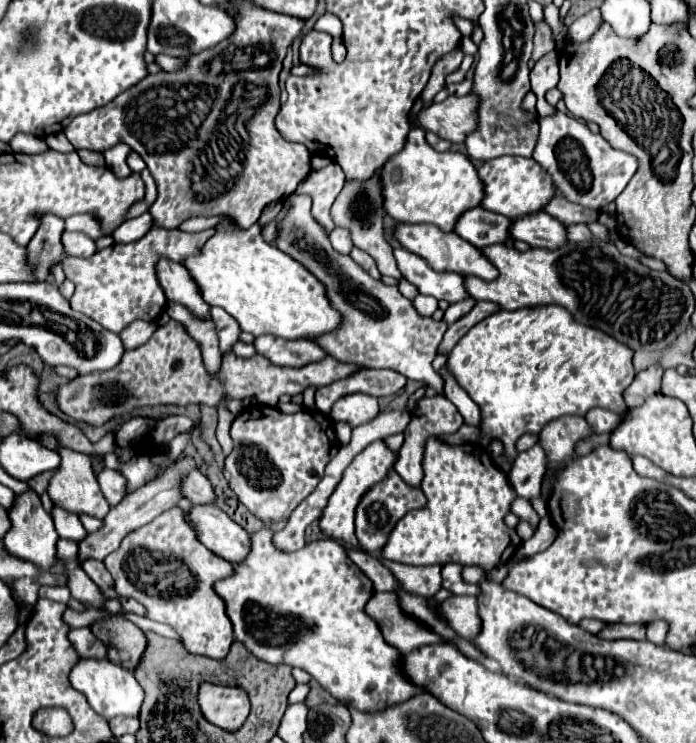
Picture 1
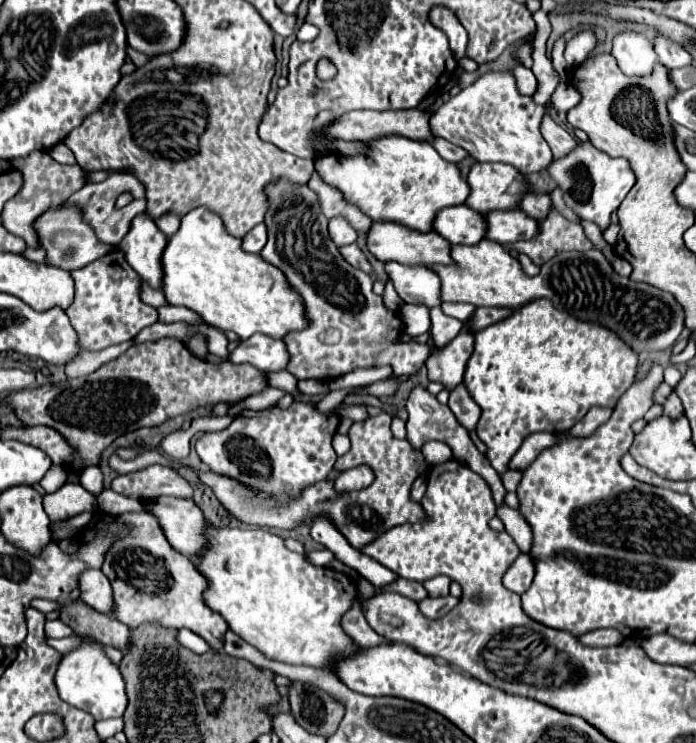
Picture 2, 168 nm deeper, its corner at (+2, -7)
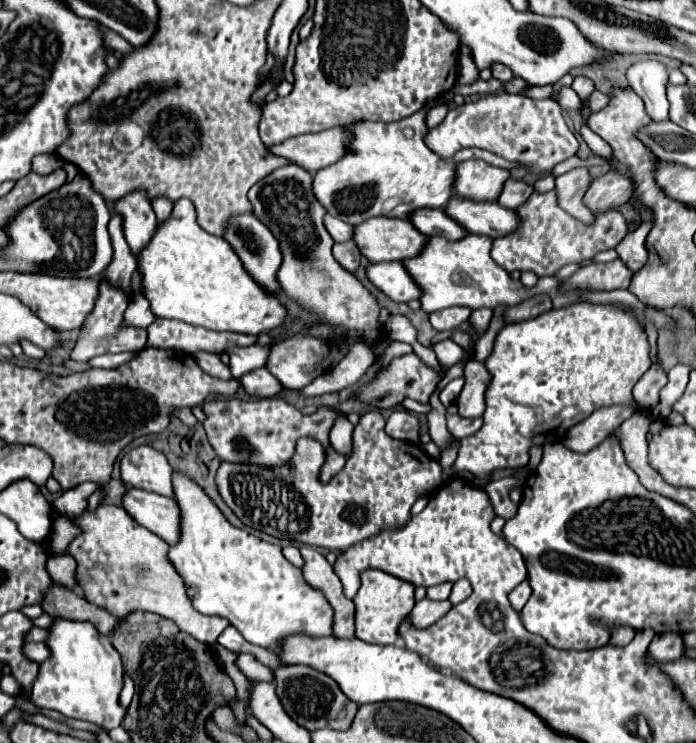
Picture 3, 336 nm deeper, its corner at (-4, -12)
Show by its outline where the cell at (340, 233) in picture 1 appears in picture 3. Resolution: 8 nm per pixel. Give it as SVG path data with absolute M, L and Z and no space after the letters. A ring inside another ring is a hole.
M330 214L324 216L324 224L326 224L330 236L332 236L336 242L348 242L348 240L354 238L354 226L352 226L352 224L346 224L346 222L330 216Z

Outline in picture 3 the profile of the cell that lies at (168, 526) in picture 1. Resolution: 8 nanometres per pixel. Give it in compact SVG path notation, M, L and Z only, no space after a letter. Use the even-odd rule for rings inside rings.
M100 504L94 512L84 512L74 522L82 528L82 534L74 538L66 554L78 562L76 578L86 600L108 610L118 620L126 620L134 612L154 612L174 620L180 630L196 640L216 644L228 622L194 610L182 576L168 560L170 546L160 536L142 528L124 508L110 504Z

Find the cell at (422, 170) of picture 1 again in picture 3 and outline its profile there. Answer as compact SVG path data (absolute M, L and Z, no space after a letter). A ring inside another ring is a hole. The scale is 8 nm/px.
M424 106L422 110L398 122L358 122L352 126L354 138L350 144L350 152L336 164L326 166L314 174L314 194L318 196L320 204L328 210L328 214L358 226L372 216L408 220L420 208L446 208L446 204L454 198L456 164L432 152L424 142L428 134L426 116L430 108L434 106Z

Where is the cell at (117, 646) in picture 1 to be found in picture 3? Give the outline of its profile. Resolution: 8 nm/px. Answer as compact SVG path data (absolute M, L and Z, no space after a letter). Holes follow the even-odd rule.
M58 584L50 588L50 592L46 594L46 600L42 602L42 608L52 618L90 622L98 628L98 632L106 636L112 636L114 628L118 628L118 620L110 612L106 612L104 608L98 608L96 604L90 604L84 596L78 596L72 590Z

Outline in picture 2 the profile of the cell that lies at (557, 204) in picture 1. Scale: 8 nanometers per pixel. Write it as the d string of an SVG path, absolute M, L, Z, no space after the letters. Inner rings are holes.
M526 191L526 193L524 193L524 199L520 199L520 209L522 209L528 217L532 217L532 219L536 219L536 221L544 219L544 217L548 215L550 207L552 207L552 201L550 201L550 197L544 195L544 193Z

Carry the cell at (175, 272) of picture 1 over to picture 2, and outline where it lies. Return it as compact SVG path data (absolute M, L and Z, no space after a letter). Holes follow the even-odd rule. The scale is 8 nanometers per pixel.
M140 213L132 219L130 231L118 245L118 249L124 251L130 267L156 289L160 289L162 283L160 257L166 241L166 235L156 227L156 223L146 213Z

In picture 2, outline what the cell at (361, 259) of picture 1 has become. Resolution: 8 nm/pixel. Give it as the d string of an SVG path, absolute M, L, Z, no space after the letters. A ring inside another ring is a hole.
M350 243L348 247L338 247L338 251L342 253L342 257L352 265L352 267L356 267L356 269L362 269L364 273L372 273L372 267L370 267L370 263L366 261L366 257L364 257L364 253L358 249L358 245L356 243Z

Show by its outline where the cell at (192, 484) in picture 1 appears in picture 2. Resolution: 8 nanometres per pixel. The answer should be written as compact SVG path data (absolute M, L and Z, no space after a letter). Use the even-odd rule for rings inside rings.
M148 465L142 471L128 473L128 475L118 475L112 481L112 491L132 497L132 499L154 499L160 495L170 495L170 497L192 497L192 487L186 483L172 467L166 465Z

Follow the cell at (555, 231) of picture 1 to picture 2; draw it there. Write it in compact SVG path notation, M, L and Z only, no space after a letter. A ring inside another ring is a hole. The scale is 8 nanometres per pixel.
M516 209L516 211L492 211L492 215L484 215L486 219L486 237L496 241L496 243L514 243L514 241L522 241L522 239L532 239L536 233L538 233L538 223L524 215L524 211Z

